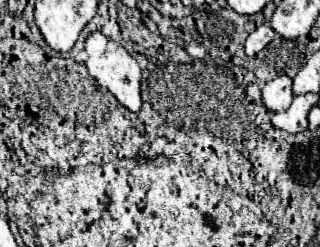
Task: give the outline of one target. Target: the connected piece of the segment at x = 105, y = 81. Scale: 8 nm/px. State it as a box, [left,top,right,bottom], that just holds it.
[85,32,141,112]

